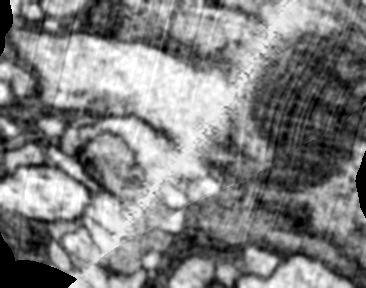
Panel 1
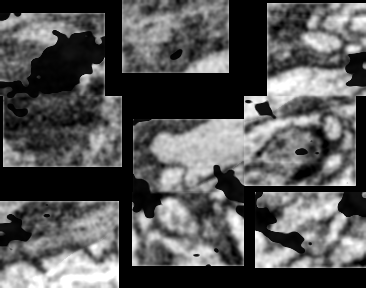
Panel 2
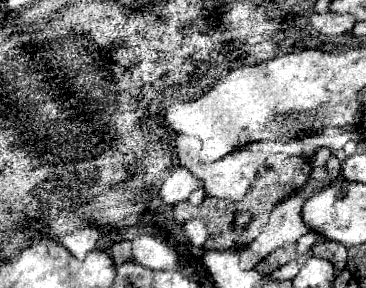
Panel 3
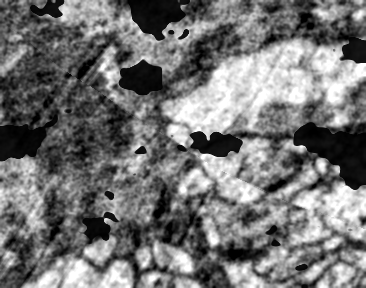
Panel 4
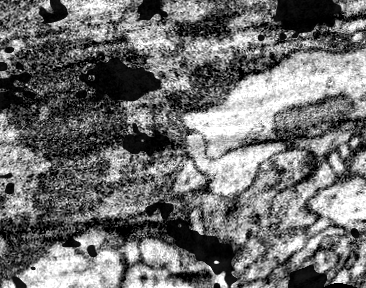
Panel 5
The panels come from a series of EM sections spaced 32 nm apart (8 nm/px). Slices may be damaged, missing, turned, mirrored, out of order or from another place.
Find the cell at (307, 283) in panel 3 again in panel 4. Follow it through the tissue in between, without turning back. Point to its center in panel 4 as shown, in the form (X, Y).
(339, 274)

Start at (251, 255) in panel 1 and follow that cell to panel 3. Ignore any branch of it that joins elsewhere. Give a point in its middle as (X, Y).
(82, 242)

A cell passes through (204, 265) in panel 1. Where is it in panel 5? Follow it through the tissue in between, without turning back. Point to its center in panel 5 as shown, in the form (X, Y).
(154, 252)

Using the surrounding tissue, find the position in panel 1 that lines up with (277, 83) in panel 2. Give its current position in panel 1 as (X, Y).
(110, 48)

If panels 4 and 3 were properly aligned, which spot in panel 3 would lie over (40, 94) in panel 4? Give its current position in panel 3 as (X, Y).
(27, 92)

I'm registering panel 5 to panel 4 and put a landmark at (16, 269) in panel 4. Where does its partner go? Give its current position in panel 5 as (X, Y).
(4, 255)

